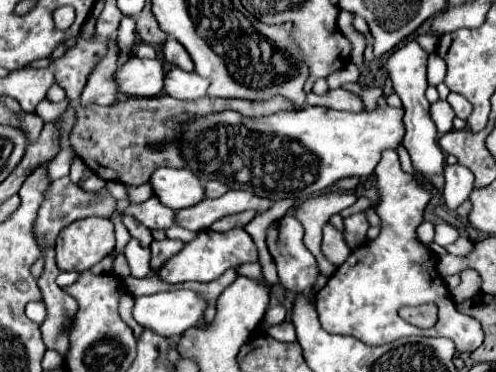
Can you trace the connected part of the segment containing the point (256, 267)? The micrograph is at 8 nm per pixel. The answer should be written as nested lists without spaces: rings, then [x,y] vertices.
[[[259,262],[252,263],[252,265],[242,265],[242,267],[238,267],[238,273],[240,273],[240,275],[246,275],[246,277],[255,279],[264,285],[270,286],[262,275],[262,269]]]

